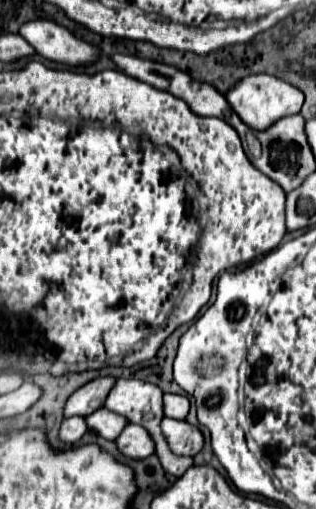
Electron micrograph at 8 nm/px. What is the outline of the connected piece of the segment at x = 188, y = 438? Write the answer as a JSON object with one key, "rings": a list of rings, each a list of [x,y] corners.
{"rings":[[[165,418],[161,422],[163,434],[167,438],[169,448],[175,454],[181,456],[195,456],[201,448],[203,448],[203,434],[197,426],[191,426],[189,422],[183,420],[173,420],[173,418]]]}

